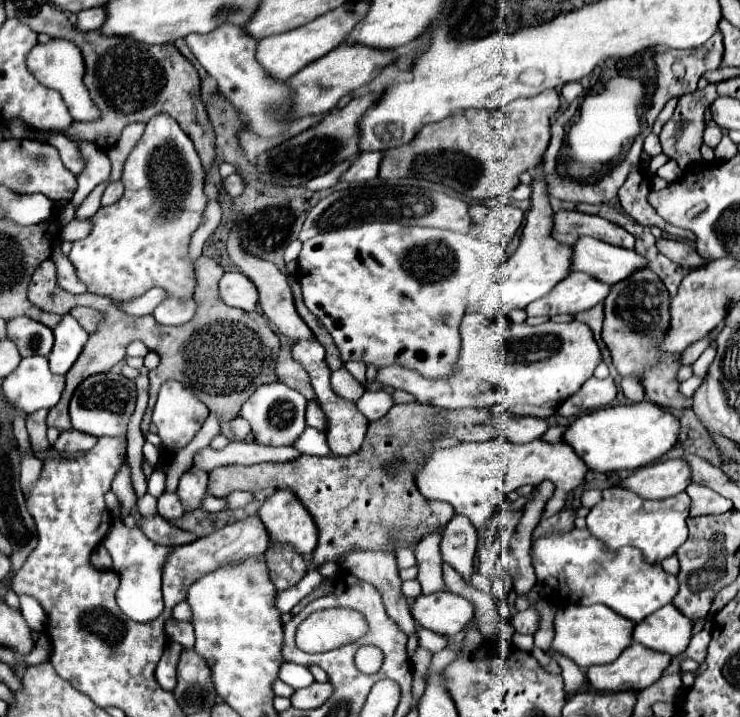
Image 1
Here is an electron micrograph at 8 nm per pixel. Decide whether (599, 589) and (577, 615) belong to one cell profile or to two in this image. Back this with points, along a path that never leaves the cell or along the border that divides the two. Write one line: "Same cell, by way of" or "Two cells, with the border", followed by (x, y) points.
Two cells, with the border (562, 604), (582, 606), (604, 604), (604, 606), (614, 610), (616, 614), (627, 618)

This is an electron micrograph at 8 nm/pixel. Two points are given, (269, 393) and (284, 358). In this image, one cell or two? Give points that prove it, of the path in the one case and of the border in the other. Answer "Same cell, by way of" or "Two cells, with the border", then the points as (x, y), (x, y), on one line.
Two cells, with the border (279, 381), (291, 386), (294, 390), (300, 391), (300, 394), (303, 394), (307, 401)

